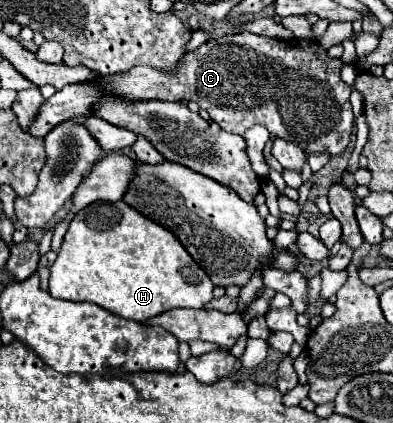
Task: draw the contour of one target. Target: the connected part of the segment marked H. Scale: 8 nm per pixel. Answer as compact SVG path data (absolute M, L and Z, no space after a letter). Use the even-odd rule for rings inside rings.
M98 201L78 211L72 219L64 235L60 253L54 265L50 267L48 293L56 299L66 301L92 301L124 319L144 323L146 319L176 307L202 309L212 299L212 289L214 285L208 279L208 275L194 263L188 251L178 243L178 239L174 239L174 235L168 229L146 219L124 201Z

